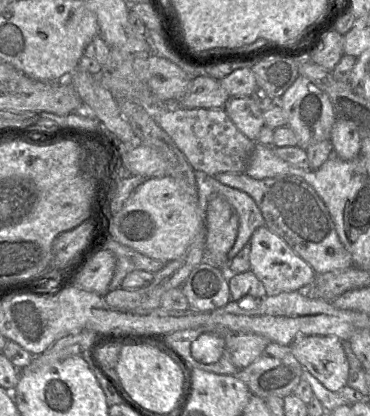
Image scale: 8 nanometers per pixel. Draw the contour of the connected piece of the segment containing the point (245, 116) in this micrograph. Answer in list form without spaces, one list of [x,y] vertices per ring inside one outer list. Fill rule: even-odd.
[[[233,97],[226,103],[224,110],[230,120],[249,140],[256,142],[263,126],[264,113],[251,97]]]

